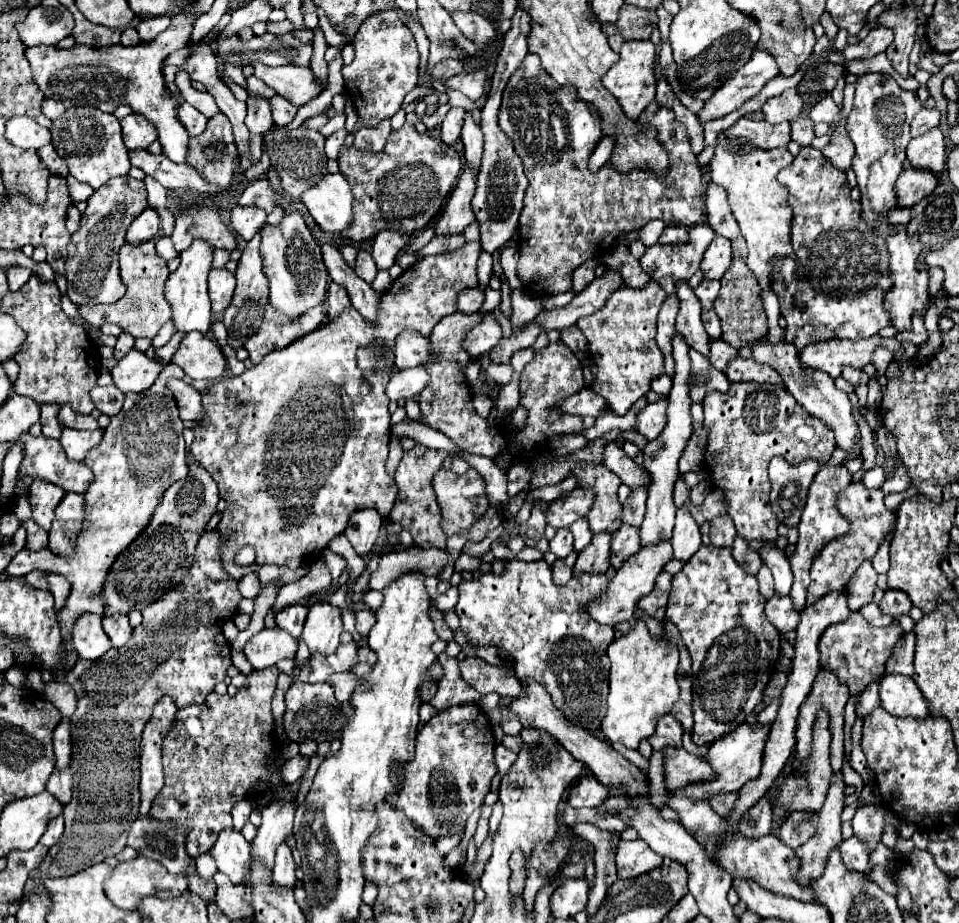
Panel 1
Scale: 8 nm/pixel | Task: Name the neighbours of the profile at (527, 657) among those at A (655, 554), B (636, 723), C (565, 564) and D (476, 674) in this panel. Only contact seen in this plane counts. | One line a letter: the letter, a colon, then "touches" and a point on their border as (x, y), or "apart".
A: touches (596, 600)
B: touches (608, 683)
C: touches (557, 583)
D: touches (516, 675)

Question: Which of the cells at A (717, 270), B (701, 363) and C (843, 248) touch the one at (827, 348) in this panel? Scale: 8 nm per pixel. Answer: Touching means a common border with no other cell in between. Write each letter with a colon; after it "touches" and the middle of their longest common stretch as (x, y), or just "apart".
A: apart
B: apart
C: touches (837, 337)

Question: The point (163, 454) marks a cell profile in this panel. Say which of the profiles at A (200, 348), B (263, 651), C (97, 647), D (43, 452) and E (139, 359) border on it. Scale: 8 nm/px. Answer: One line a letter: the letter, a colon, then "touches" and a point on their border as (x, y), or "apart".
A: touches (179, 366)
B: apart
C: touches (78, 616)
D: touches (92, 473)
E: touches (151, 385)

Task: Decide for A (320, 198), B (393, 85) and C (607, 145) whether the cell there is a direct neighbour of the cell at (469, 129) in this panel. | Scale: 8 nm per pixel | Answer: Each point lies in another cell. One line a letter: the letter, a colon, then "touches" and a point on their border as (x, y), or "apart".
A: apart
B: apart
C: apart

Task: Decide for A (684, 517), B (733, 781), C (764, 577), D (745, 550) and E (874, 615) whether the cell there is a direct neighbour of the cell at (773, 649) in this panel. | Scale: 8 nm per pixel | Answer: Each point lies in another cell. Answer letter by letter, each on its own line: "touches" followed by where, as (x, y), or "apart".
A: touches (693, 553)
B: touches (727, 732)
C: touches (758, 588)
D: touches (738, 563)
E: apart

